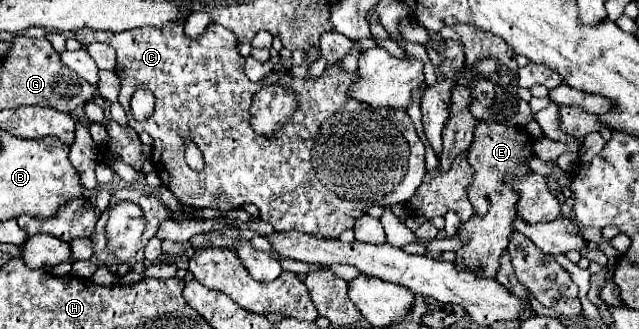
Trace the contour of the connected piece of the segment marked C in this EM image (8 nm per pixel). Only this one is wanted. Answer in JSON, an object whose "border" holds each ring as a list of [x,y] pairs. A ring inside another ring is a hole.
{"border":[[[185,17],[177,19],[177,21],[169,21],[165,23],[163,27],[139,27],[139,29],[129,29],[129,31],[121,31],[121,33],[111,33],[111,31],[95,31],[95,29],[79,29],[75,33],[75,39],[81,43],[81,45],[89,45],[91,39],[103,39],[103,43],[111,45],[115,51],[117,51],[117,77],[121,79],[121,91],[119,91],[119,103],[123,105],[125,113],[127,113],[127,119],[129,119],[129,125],[137,131],[137,133],[149,133],[155,141],[155,155],[153,157],[153,163],[155,163],[155,169],[157,169],[157,175],[159,179],[163,181],[165,187],[169,187],[173,191],[173,195],[185,203],[185,205],[191,205],[195,209],[213,209],[213,211],[235,211],[247,203],[255,203],[261,211],[261,219],[265,223],[271,223],[275,231],[303,231],[303,233],[311,233],[311,235],[325,235],[325,237],[339,237],[345,229],[353,229],[353,223],[367,213],[367,209],[371,205],[395,205],[395,203],[407,203],[409,197],[413,197],[413,193],[419,189],[421,185],[421,179],[425,175],[425,145],[419,143],[419,135],[415,131],[415,125],[411,121],[411,117],[407,115],[407,111],[403,109],[373,109],[371,105],[365,105],[353,97],[349,97],[349,89],[353,87],[353,81],[357,81],[357,73],[347,73],[339,63],[335,65],[329,65],[321,77],[305,77],[305,79],[299,79],[299,77],[293,77],[291,73],[267,73],[261,81],[249,81],[245,71],[243,71],[243,63],[245,59],[241,57],[239,53],[239,41],[233,33],[229,33],[229,29],[221,27],[221,25],[207,25],[205,27],[205,33],[201,33],[197,39],[191,39],[185,35],[183,31],[183,25],[185,23]],[[269,83],[285,83],[285,85],[291,85],[295,91],[297,91],[297,99],[299,99],[299,107],[293,115],[293,121],[287,123],[287,131],[279,133],[277,137],[259,137],[251,127],[249,127],[249,105],[251,105],[251,97],[253,93],[263,87],[263,85],[269,85]],[[137,89],[149,89],[153,95],[155,95],[155,113],[147,119],[147,121],[135,121],[133,115],[131,115],[131,109],[129,109],[129,99],[133,95],[133,91]],[[185,141],[193,141],[201,153],[203,153],[203,159],[205,159],[205,169],[203,171],[191,171],[189,165],[185,163]]]}

